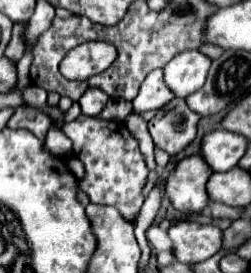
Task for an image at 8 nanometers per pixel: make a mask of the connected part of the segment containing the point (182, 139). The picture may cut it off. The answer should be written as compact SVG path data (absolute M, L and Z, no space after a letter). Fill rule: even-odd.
M174 98L148 122L148 132L154 144L172 156L196 138L198 120L200 116L186 106L184 98Z

